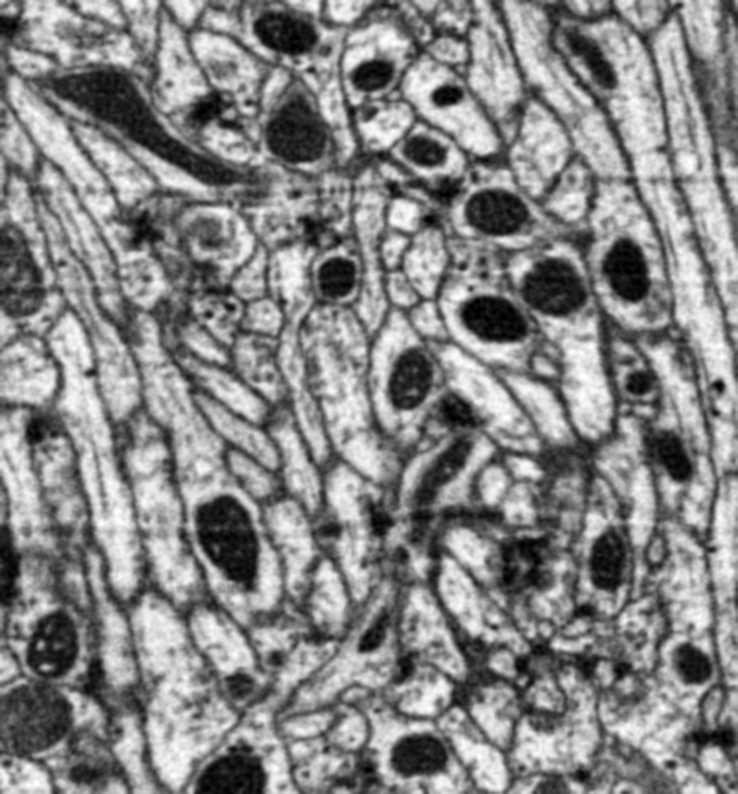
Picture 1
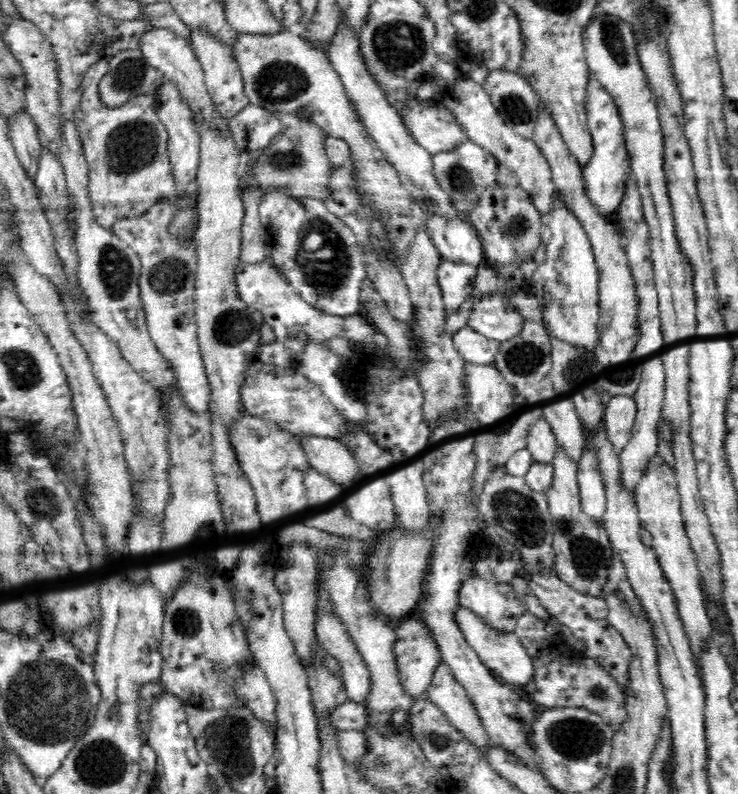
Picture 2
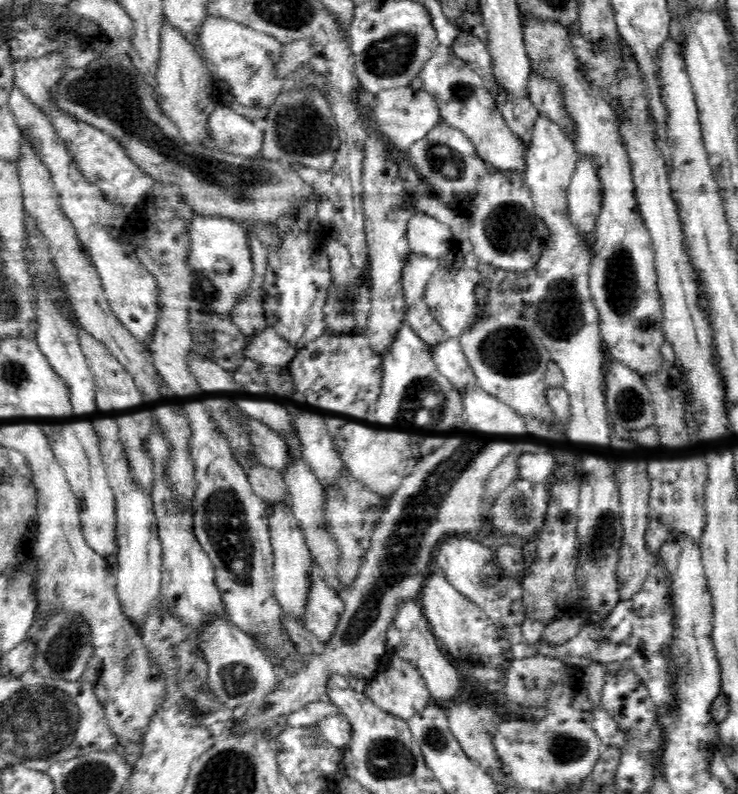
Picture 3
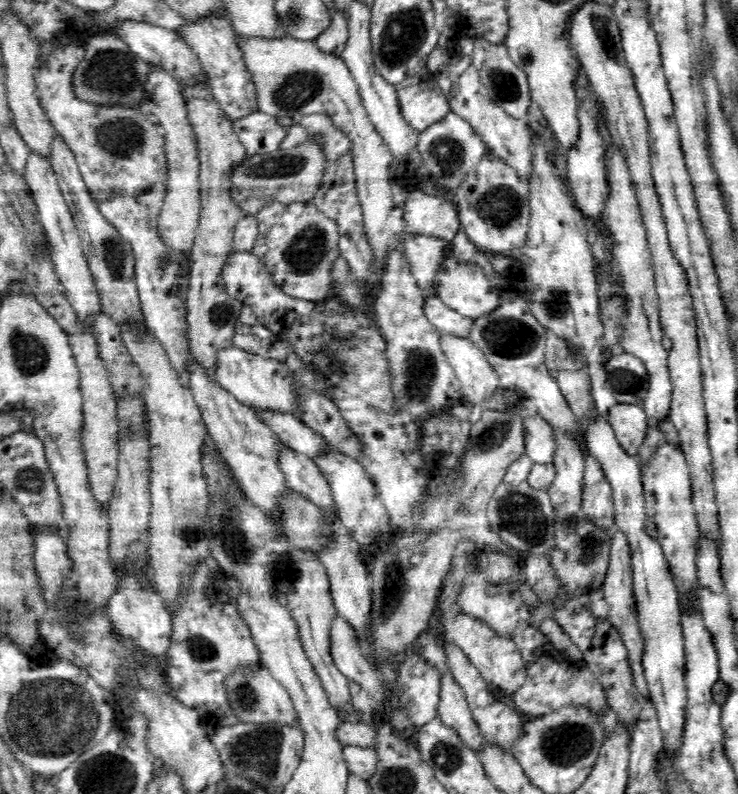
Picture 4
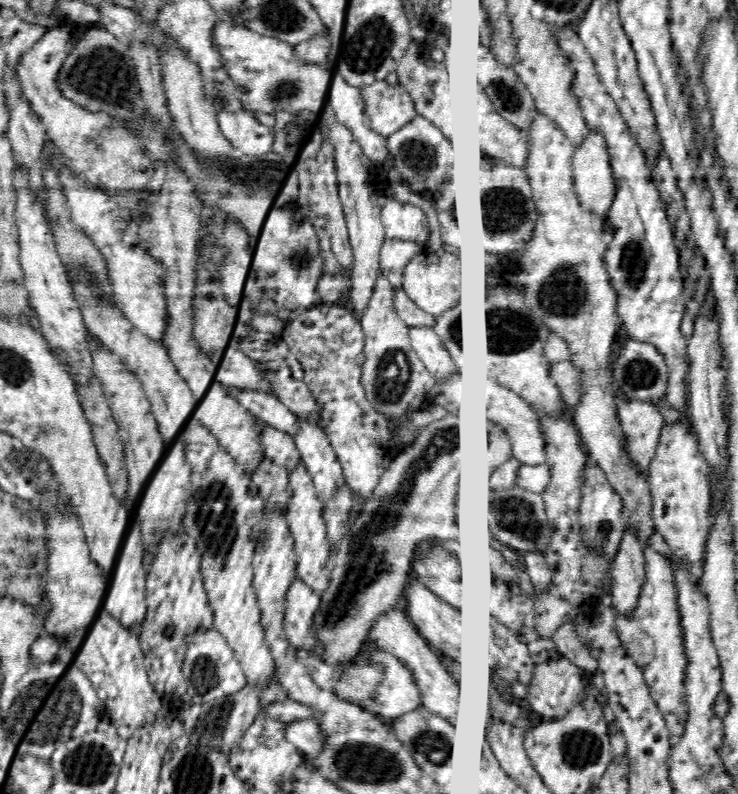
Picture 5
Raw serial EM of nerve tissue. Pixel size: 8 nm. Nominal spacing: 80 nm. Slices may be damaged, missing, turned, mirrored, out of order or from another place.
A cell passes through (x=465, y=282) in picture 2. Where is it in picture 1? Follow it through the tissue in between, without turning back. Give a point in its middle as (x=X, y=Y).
(x=395, y=246)

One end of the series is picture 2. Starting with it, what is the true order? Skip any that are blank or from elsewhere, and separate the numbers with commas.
2, 4, 5, 3, 1

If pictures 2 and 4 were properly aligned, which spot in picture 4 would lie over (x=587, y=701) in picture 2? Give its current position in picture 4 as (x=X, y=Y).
(x=580, y=702)

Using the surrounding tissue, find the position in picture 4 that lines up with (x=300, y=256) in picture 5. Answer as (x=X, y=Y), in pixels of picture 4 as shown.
(x=303, y=251)

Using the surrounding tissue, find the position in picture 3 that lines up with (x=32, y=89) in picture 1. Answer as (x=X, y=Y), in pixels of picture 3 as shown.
(x=27, y=94)

